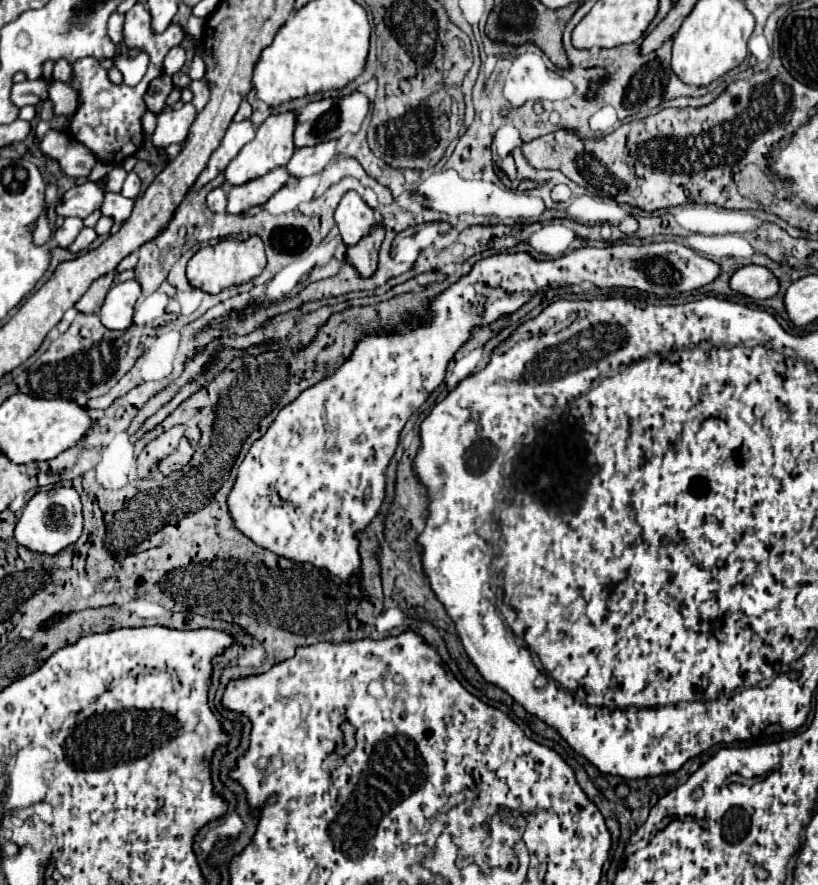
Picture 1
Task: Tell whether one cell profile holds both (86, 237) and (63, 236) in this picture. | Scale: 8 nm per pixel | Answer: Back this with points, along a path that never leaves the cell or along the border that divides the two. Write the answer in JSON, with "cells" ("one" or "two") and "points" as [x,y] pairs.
{"cells":"two","points":[[69,249],[69,246],[71,246],[71,244],[75,241],[75,238],[77,238],[77,236],[80,234],[80,231],[84,227]]}

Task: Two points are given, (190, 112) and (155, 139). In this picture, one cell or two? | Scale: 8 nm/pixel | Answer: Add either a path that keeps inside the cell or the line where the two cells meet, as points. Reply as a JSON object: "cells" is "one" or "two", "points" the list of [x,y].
{"cells":"one","points":[[177,119]]}

